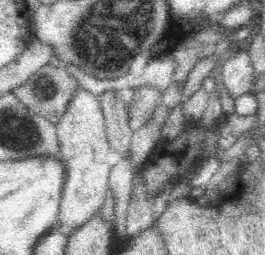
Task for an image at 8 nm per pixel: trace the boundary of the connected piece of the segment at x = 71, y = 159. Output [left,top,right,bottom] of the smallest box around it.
[56,87,111,233]

